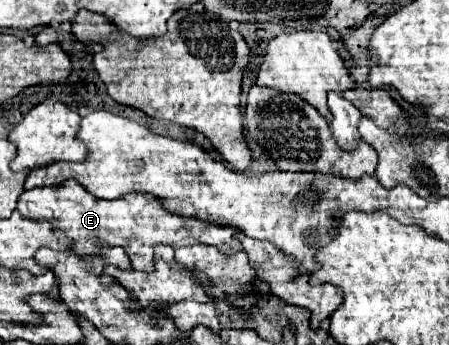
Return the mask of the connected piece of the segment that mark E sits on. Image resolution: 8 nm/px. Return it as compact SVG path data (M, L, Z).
M75 179L65 181L57 187L35 187L31 191L25 191L19 197L17 211L31 219L31 221L49 221L53 229L63 231L71 245L67 251L73 251L77 255L91 255L95 253L99 243L107 245L119 245L129 255L131 267L139 271L151 271L153 269L153 245L165 243L171 247L183 247L193 243L207 243L219 247L223 253L231 253L241 249L237 235L237 229L233 227L217 227L213 223L203 223L197 219L185 219L179 215L173 215L161 207L157 199L149 199L145 193L127 193L115 201L97 199L91 193L87 193Z

